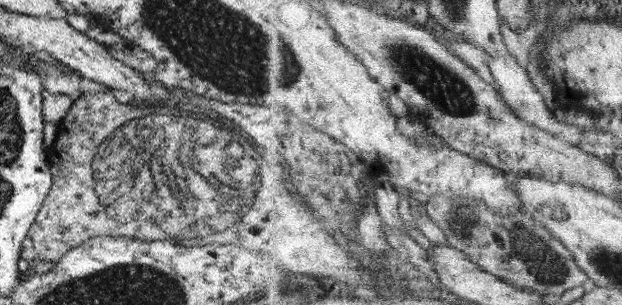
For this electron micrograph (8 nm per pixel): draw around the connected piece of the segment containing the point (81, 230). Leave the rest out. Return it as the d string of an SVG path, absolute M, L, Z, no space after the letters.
M110 90L104 92L82 93L77 97L66 112L66 115L57 122L54 141L49 150L49 165L51 173L51 187L43 200L41 209L35 216L31 227L26 232L19 247L19 258L31 264L39 261L50 261L55 264L69 251L81 245L88 238L94 236L125 236L138 240L171 240L173 244L179 244L184 248L213 245L234 245L241 247L241 224L239 220L239 208L187 208L187 196L197 196L199 188L185 188L185 192L171 192L171 180L187 180L187 164L197 164L197 120L187 118L187 115L177 114L184 106L175 101L163 103L128 102L120 104Z

